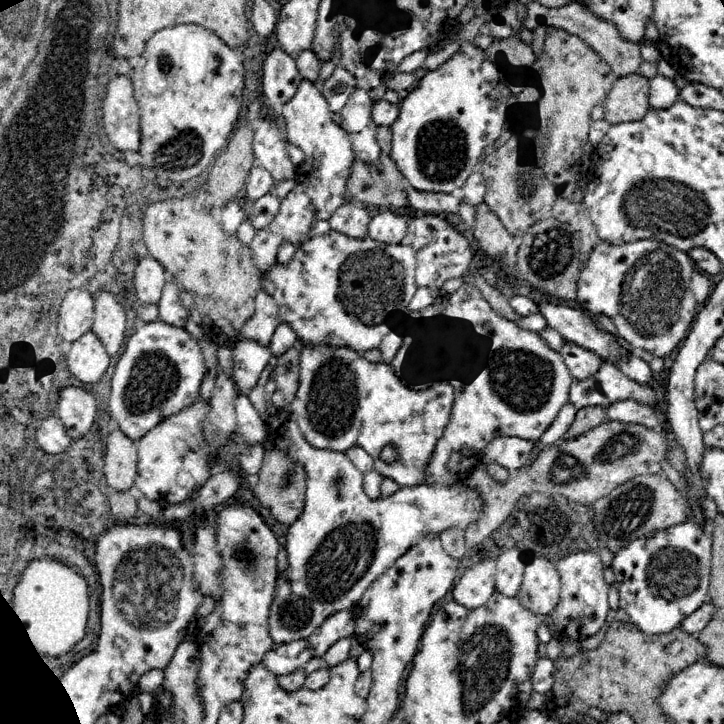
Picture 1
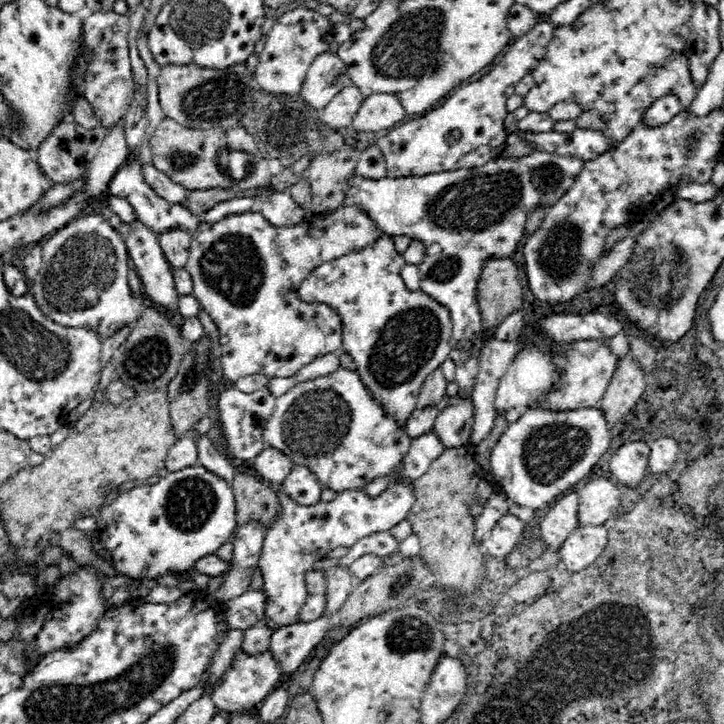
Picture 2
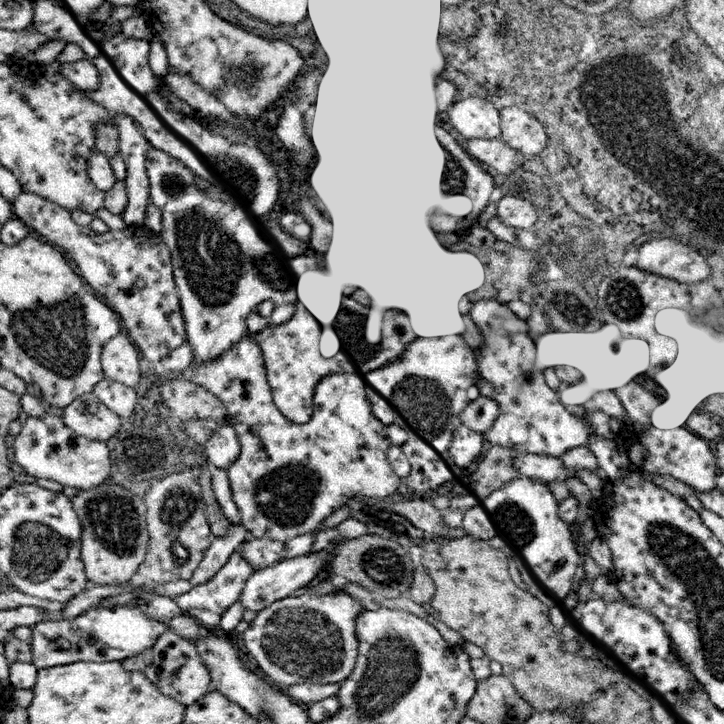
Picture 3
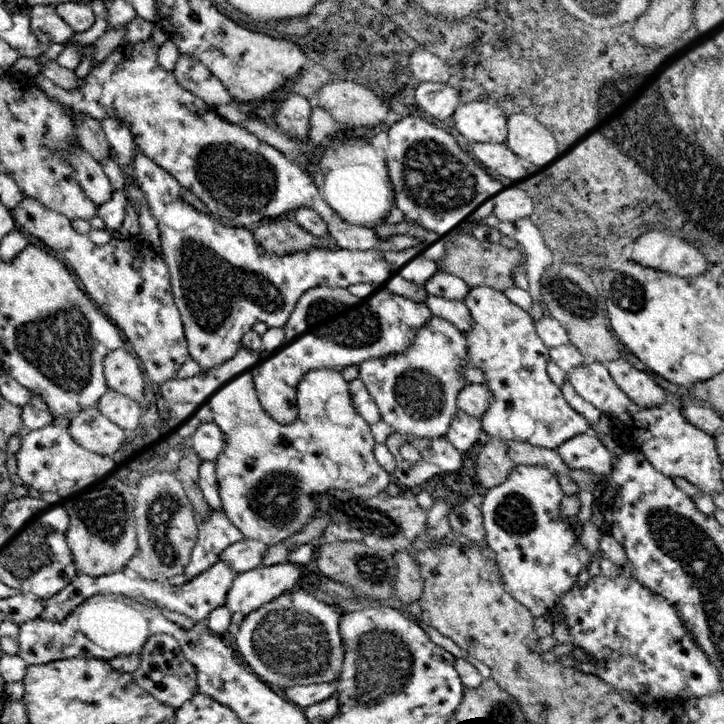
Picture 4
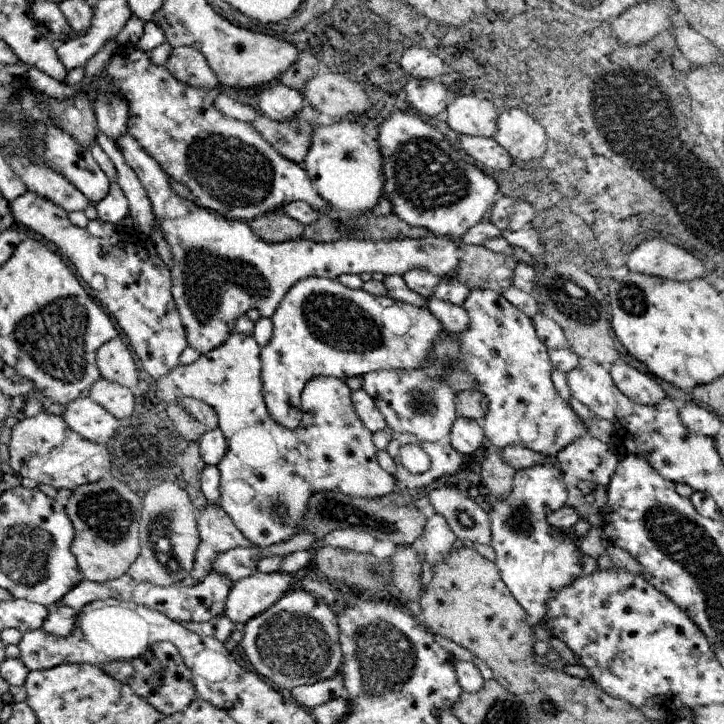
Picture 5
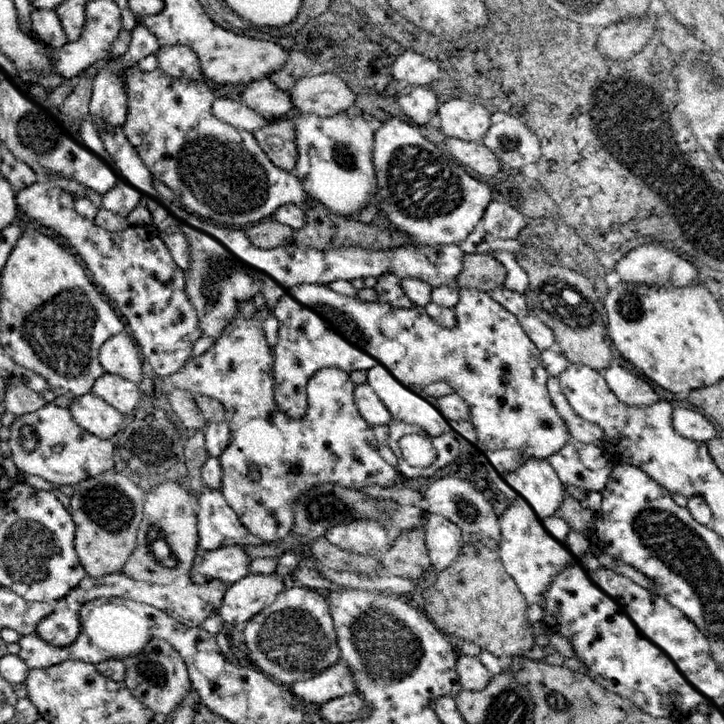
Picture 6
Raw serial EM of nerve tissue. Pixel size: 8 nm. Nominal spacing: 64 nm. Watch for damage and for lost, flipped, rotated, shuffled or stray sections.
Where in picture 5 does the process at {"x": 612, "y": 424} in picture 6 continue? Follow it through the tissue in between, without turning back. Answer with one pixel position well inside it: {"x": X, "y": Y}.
{"x": 656, "y": 433}

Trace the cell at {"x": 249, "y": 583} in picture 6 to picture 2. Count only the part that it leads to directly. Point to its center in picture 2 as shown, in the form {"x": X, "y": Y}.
{"x": 155, "y": 278}

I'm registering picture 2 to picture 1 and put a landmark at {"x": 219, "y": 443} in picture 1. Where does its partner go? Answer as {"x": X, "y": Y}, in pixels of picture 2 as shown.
{"x": 526, "y": 365}

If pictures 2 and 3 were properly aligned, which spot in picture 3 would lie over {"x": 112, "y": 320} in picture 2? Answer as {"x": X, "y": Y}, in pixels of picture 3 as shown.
{"x": 349, "y": 608}

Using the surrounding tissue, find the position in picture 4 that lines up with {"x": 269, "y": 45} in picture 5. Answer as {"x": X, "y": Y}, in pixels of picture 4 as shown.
{"x": 272, "y": 49}

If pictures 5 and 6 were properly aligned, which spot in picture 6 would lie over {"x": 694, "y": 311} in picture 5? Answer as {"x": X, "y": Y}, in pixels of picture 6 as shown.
{"x": 691, "y": 315}

